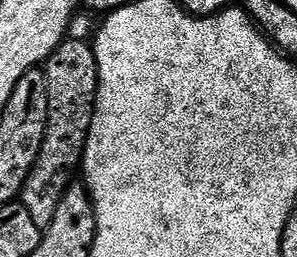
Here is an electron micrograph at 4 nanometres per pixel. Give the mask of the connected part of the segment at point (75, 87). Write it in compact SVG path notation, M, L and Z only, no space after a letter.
M66 39L50 55L43 68L49 96L47 131L43 147L39 151L39 159L35 159L35 167L31 167L31 175L27 175L27 183L19 198L20 205L27 207L35 227L42 231L48 229L55 219L55 207L59 207L63 191L67 191L67 187L74 184L73 172L76 169L78 172L85 155L93 108L97 102L97 60L88 40Z

